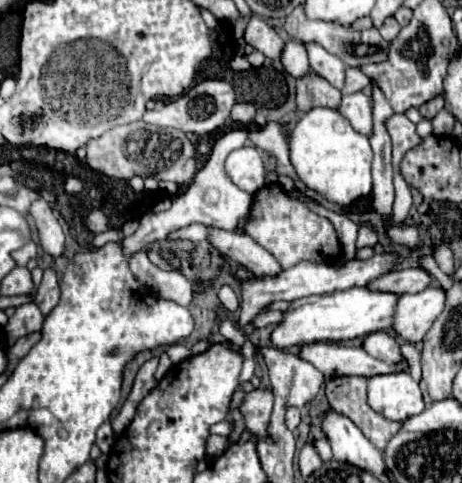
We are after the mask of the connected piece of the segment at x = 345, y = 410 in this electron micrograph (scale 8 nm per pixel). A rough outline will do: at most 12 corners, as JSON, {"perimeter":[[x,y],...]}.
{"perimeter":[[366,377],[326,381],[336,413],[384,449],[402,423],[366,403]]}

